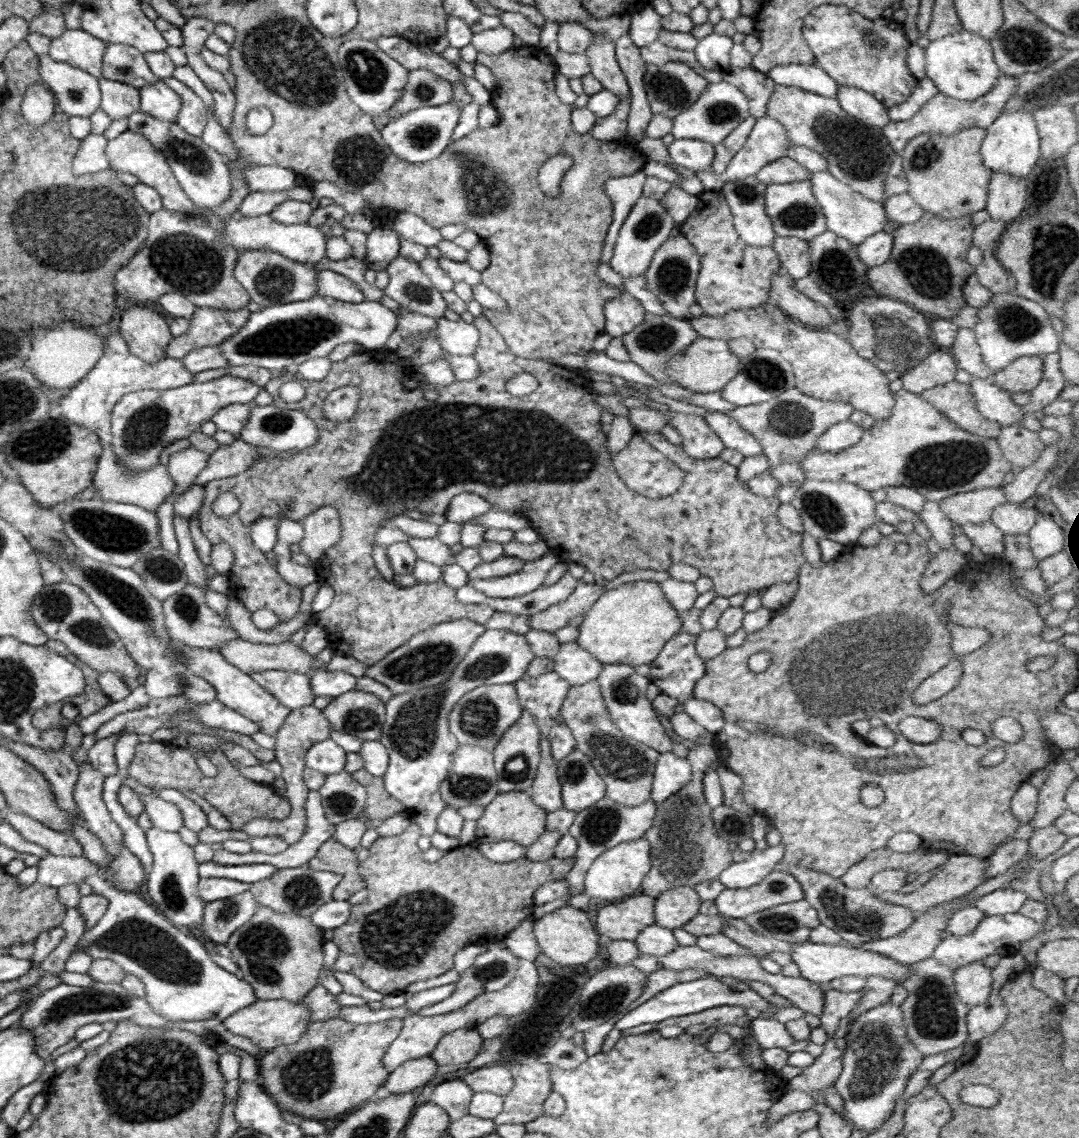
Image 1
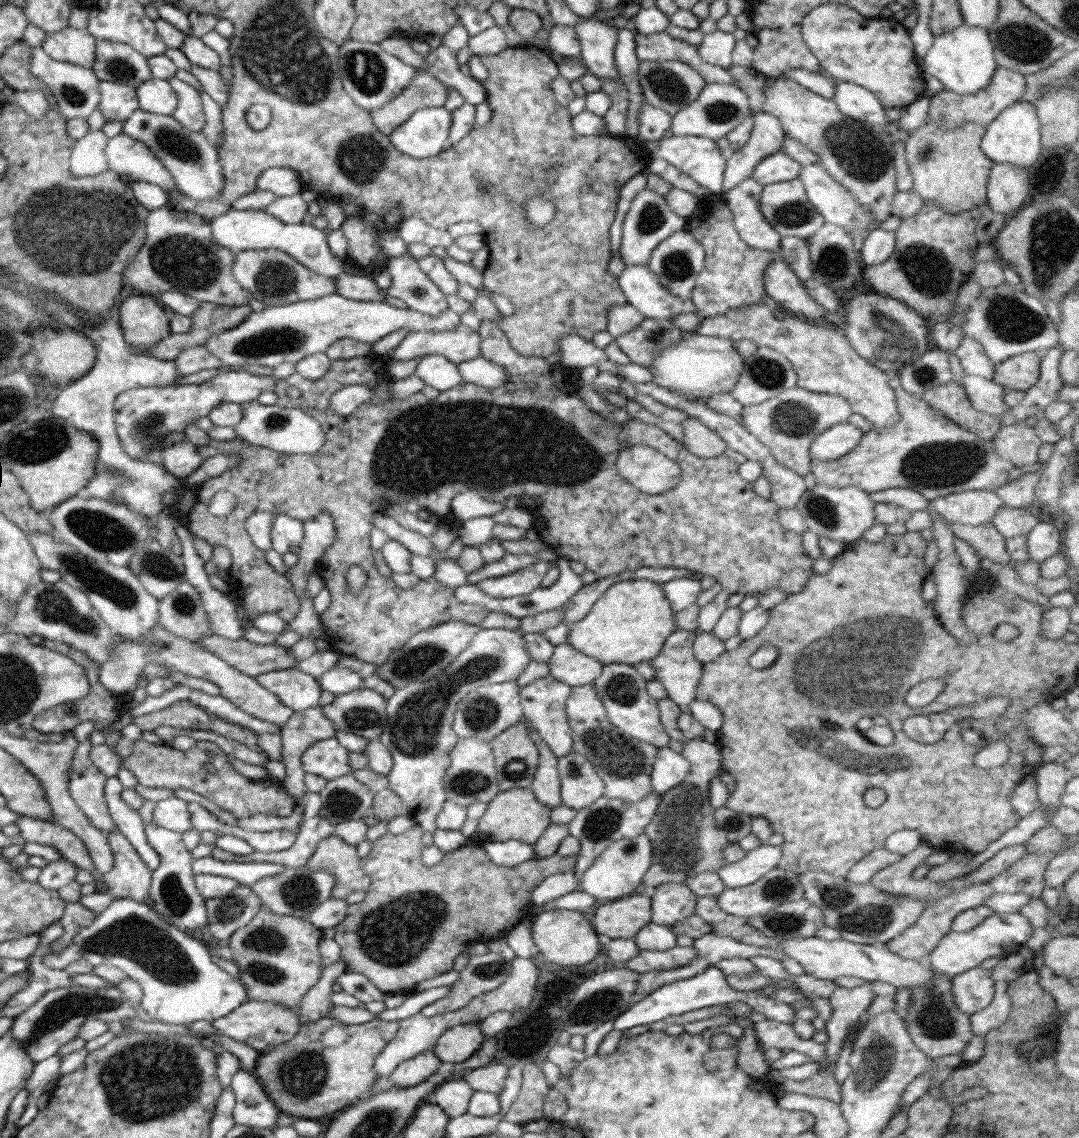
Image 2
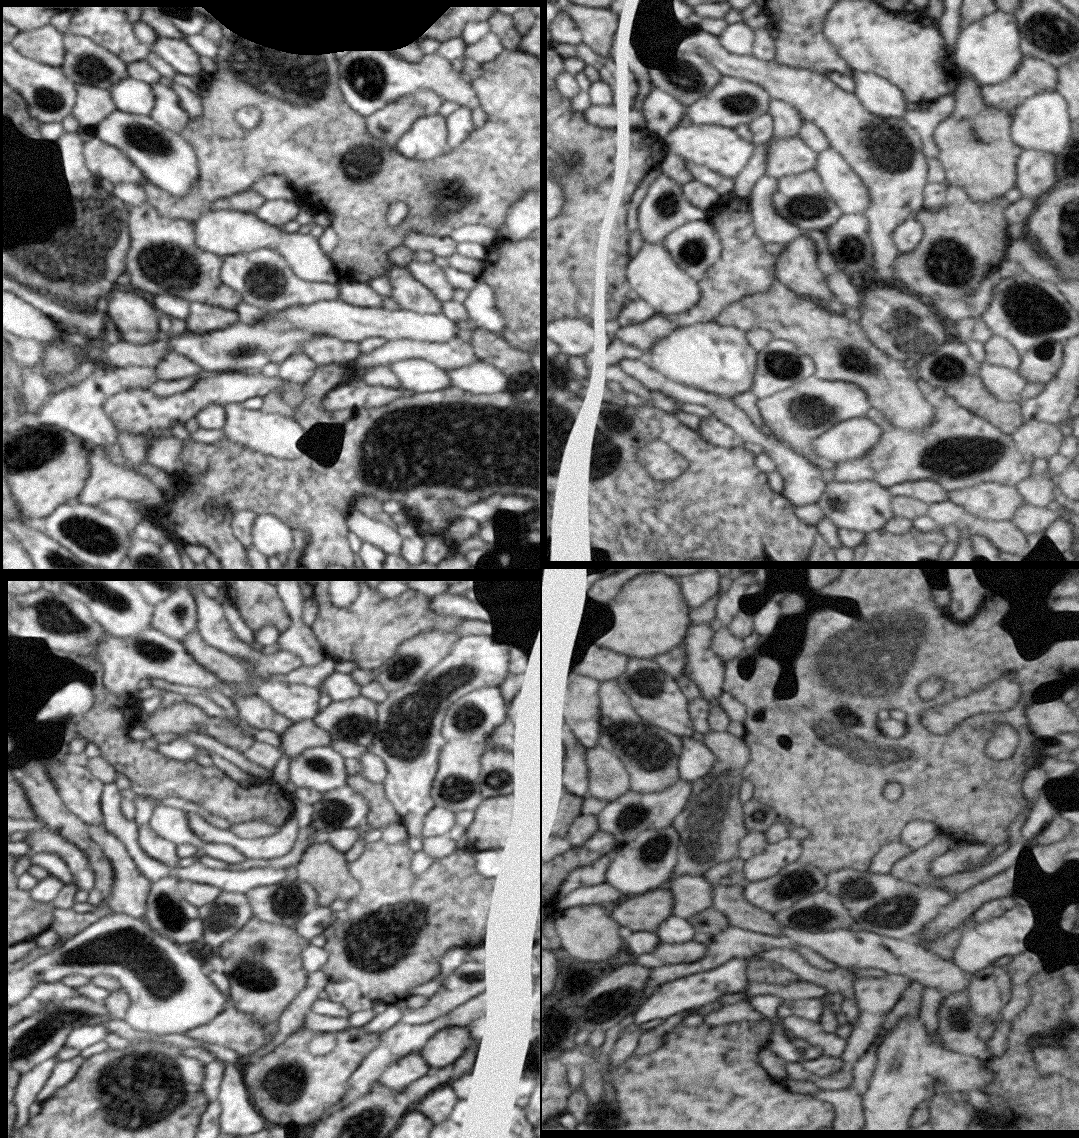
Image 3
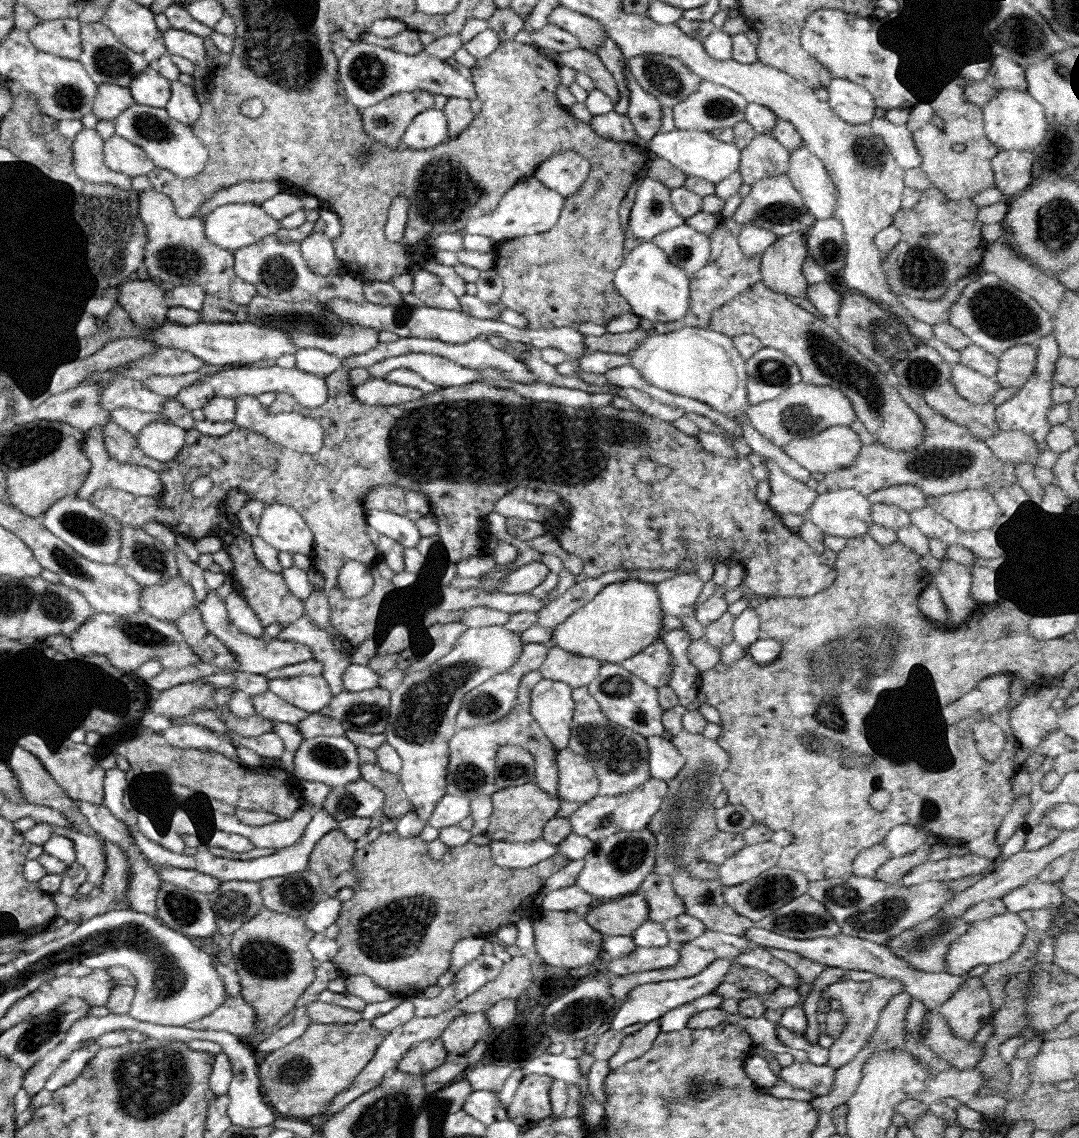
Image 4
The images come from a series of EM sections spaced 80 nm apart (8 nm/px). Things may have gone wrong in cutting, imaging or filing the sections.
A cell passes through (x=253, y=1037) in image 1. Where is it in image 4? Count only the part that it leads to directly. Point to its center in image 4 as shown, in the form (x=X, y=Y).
(x=236, y=1016)

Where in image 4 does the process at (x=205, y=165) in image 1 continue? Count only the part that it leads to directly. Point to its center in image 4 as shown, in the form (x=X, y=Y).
(x=170, y=145)

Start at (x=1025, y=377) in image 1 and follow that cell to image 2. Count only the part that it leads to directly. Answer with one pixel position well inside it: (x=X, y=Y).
(x=1020, y=373)

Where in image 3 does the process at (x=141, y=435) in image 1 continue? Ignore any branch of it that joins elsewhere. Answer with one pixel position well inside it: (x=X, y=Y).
(x=139, y=410)

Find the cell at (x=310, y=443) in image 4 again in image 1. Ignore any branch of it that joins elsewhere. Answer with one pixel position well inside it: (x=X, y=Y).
(x=270, y=427)

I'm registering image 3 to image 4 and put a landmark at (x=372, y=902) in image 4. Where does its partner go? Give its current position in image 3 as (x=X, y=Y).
(x=359, y=911)

